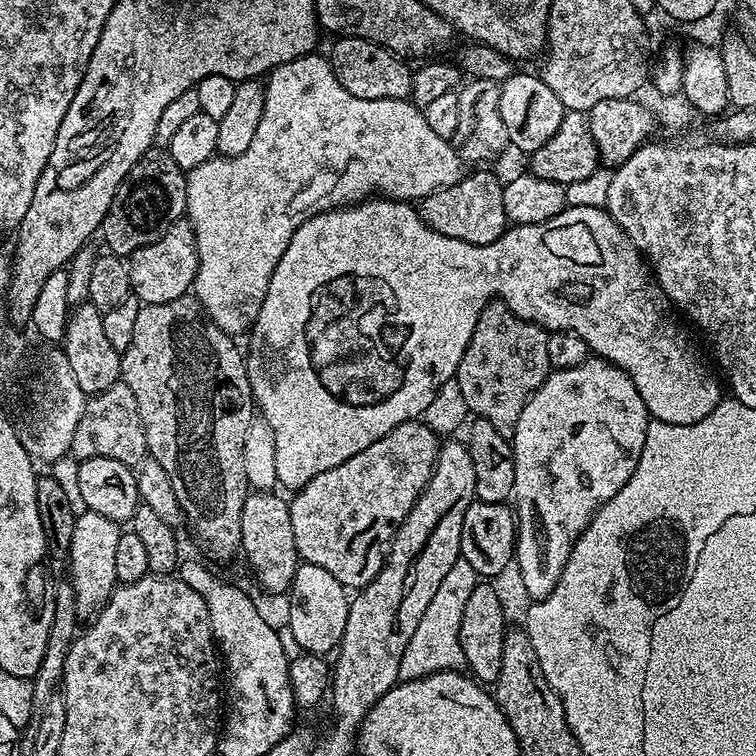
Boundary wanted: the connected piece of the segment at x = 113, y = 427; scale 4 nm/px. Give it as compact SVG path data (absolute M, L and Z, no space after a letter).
M117 382L110 386L110 390L102 390L85 403L82 418L78 418L78 428L74 430L71 455L78 461L114 458L114 462L122 462L130 469L135 469L145 460L148 456L146 430L138 410L138 398L134 398L130 386Z

